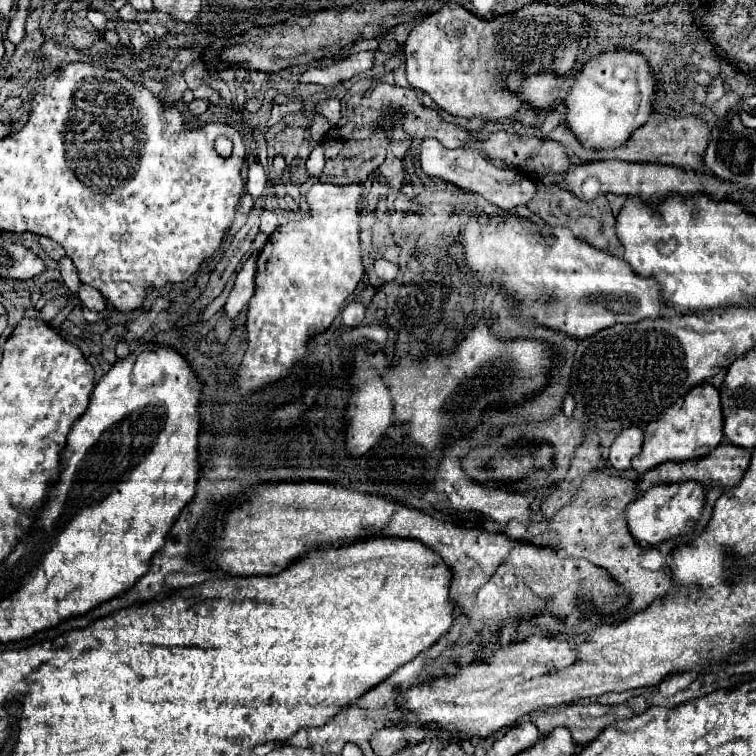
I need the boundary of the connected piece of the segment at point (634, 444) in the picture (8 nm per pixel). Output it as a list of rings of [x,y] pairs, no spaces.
[[[627,428],[623,430],[611,446],[609,462],[615,470],[629,470],[631,460],[639,454],[643,446],[643,430],[641,428]]]

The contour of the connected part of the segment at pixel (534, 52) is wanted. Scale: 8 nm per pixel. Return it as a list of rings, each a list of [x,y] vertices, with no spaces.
[[[557,2],[545,4],[527,4],[517,12],[495,16],[493,20],[483,20],[465,10],[459,4],[447,4],[439,12],[423,18],[419,24],[413,26],[409,32],[403,52],[407,62],[407,80],[413,88],[423,90],[433,98],[437,108],[463,118],[485,118],[485,120],[499,120],[499,118],[511,118],[515,116],[521,106],[525,106],[517,94],[509,92],[505,86],[505,80],[511,72],[519,70],[527,76],[537,74],[539,70],[553,68],[559,74],[567,74],[573,70],[577,62],[577,48],[579,48],[579,36],[585,34],[589,24],[583,24],[581,16],[567,6],[561,6]]]

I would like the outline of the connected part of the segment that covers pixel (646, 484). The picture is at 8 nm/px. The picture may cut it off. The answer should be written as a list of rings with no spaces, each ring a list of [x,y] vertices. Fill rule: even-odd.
[[[719,444],[709,456],[705,458],[699,458],[699,460],[687,460],[687,462],[663,462],[659,466],[655,466],[655,470],[649,470],[647,474],[641,476],[639,480],[639,490],[645,492],[649,490],[651,486],[655,484],[669,484],[669,482],[685,482],[685,480],[695,480],[703,486],[707,486],[707,478],[711,478],[715,484],[719,484],[721,488],[733,488],[735,484],[741,482],[743,474],[747,472],[749,468],[749,458],[751,458],[751,452],[749,450],[743,450],[739,446],[733,446],[733,444]]]

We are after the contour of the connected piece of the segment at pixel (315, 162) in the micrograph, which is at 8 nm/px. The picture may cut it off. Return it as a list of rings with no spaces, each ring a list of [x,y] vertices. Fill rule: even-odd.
[[[321,140],[315,142],[309,158],[307,158],[307,170],[323,170],[323,144]]]

